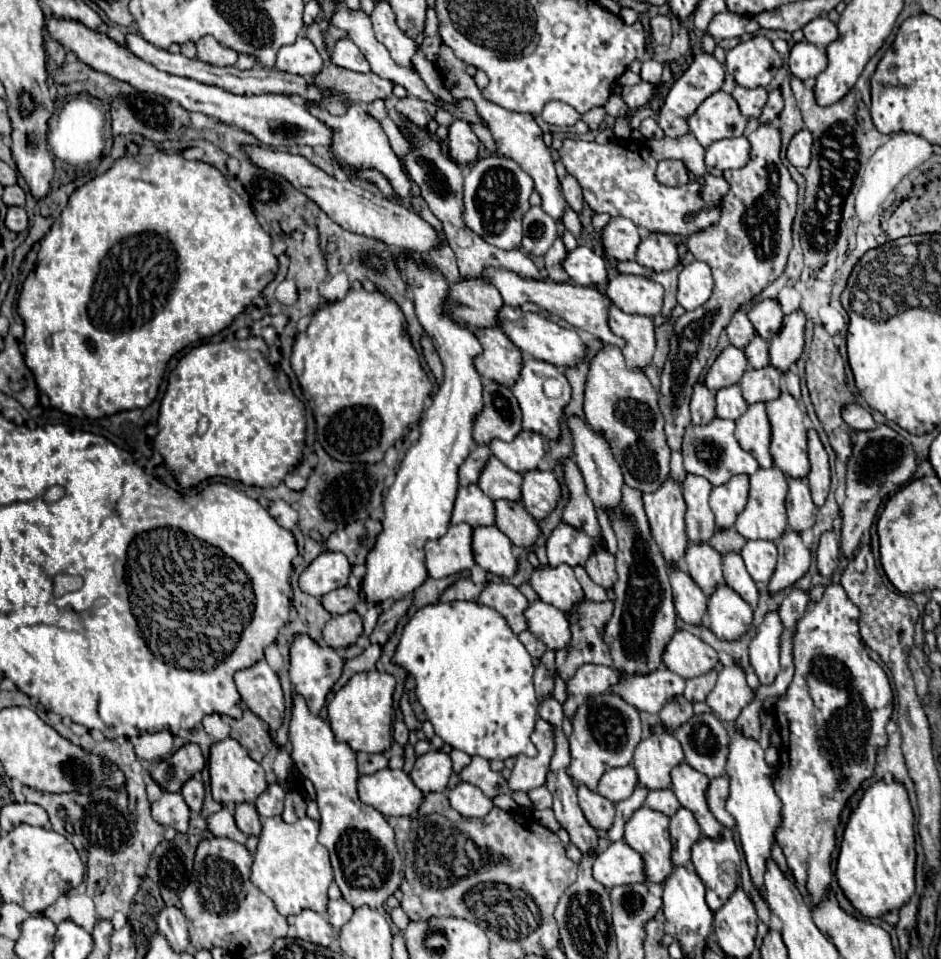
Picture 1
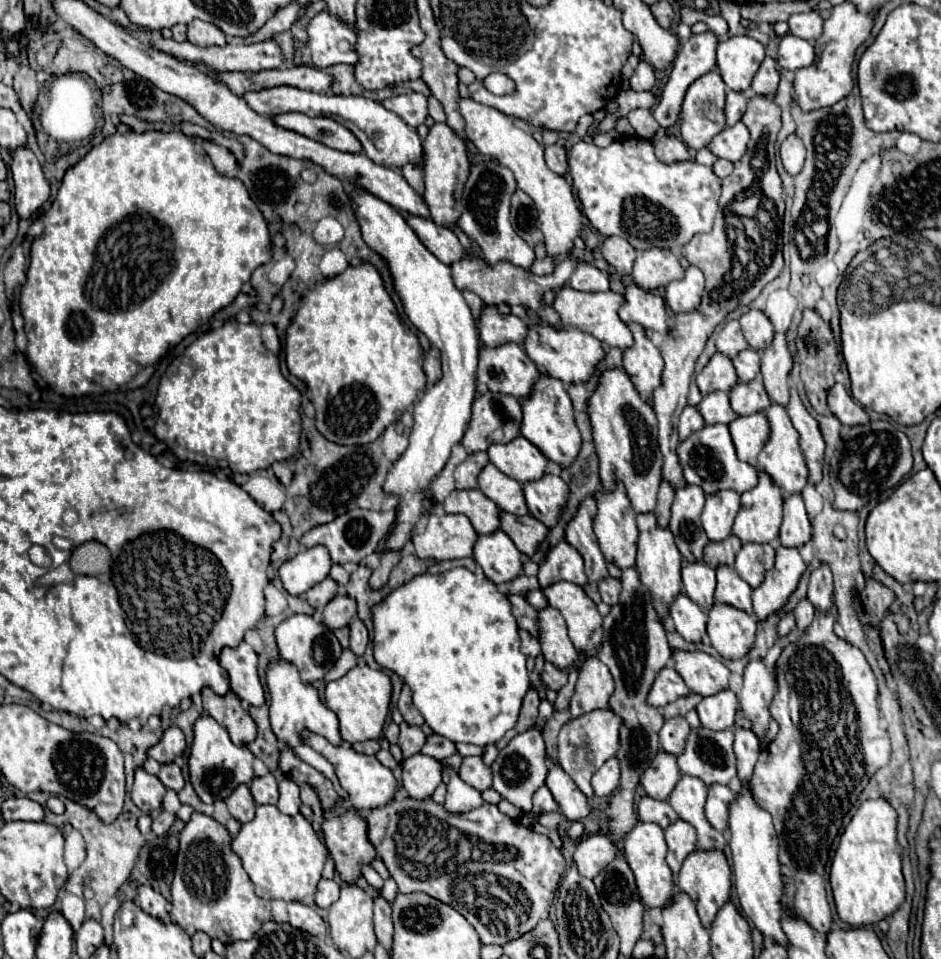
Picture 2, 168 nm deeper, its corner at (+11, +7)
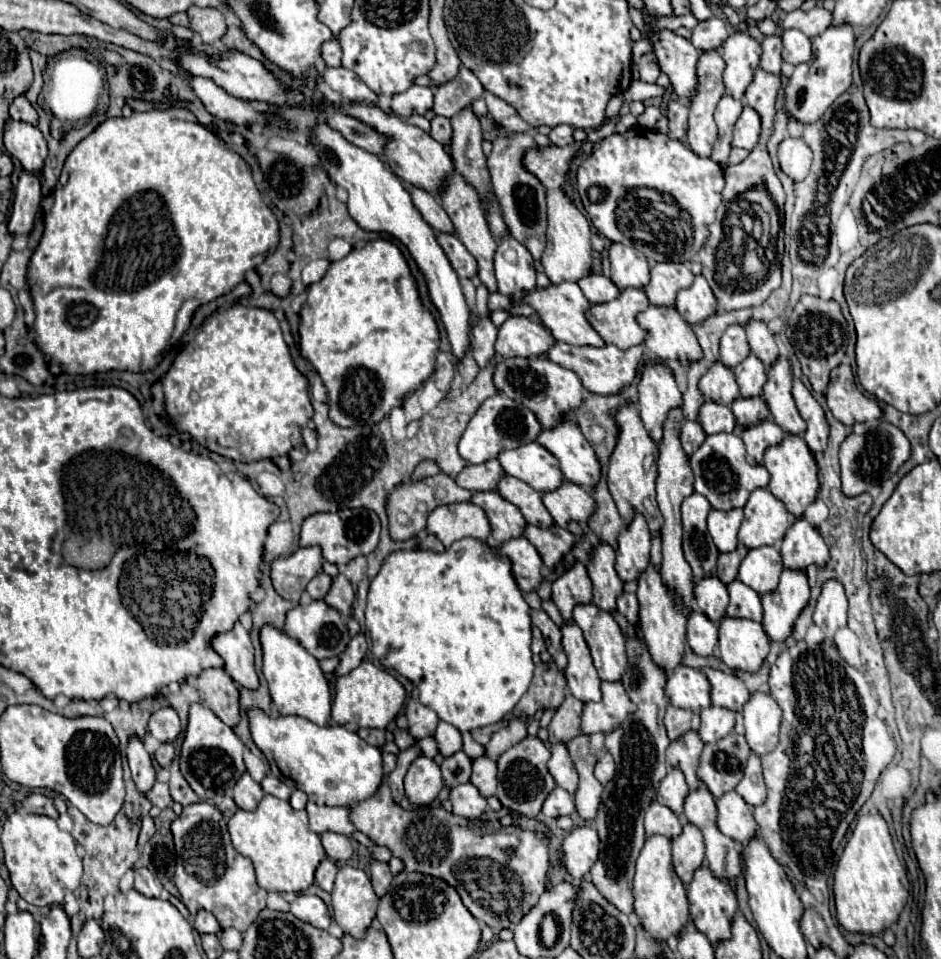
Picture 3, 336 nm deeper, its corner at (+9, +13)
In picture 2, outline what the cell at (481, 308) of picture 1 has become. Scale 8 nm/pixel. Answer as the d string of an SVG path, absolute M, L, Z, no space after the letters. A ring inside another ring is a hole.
M485 305L479 319L479 335L485 347L499 347L505 343L523 345L529 327L515 315L501 315L497 307Z

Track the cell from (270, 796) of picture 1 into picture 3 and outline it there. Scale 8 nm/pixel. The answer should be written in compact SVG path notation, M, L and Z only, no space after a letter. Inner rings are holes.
M265 775L265 779L261 781L261 787L267 795L273 795L277 799L289 799L289 795L291 795L291 789L275 775Z

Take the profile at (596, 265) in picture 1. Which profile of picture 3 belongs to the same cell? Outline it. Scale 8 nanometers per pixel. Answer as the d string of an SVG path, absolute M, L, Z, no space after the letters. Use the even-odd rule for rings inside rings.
M595 271L589 273L589 277L583 277L579 281L579 287L591 303L605 303L619 295L619 287L609 277Z

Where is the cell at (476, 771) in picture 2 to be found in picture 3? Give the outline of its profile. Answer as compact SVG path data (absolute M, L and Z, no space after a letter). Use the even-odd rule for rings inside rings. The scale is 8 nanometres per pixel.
M487 755L473 759L473 773L471 783L479 789L483 797L495 795L497 789L497 765Z

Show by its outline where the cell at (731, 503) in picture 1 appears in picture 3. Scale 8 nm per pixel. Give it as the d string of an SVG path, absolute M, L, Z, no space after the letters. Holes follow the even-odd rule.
M711 509L707 517L707 527L719 551L733 551L737 547L737 531L741 519L743 519L743 509L729 509L729 511Z

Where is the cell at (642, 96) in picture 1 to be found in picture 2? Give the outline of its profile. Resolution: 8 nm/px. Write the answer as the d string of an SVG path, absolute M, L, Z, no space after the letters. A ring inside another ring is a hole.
M639 61L633 77L631 77L631 89L635 91L651 91L655 85L655 71L647 61Z

